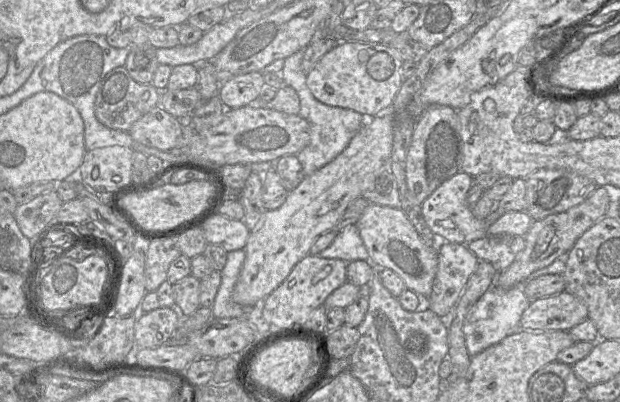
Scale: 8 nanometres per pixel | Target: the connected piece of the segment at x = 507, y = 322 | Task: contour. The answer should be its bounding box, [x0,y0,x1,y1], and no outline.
[463,257,565,357]

